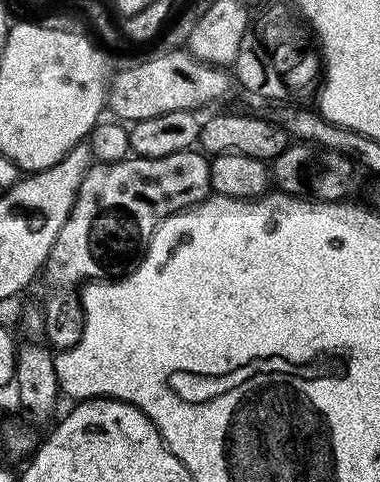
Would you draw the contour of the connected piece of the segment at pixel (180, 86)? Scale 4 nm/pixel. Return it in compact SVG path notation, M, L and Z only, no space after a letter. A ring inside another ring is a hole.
M181 48L181 50L169 50L166 52L166 54L159 55L158 58L149 58L146 60L146 62L141 62L138 64L138 66L131 67L130 70L121 70L118 72L118 74L116 71L116 73L112 75L109 83L109 89L107 91L107 106L110 111L113 109L112 117L114 119L120 120L125 124L134 124L139 121L150 120L151 117L163 116L165 113L183 112L184 110L201 112L201 109L203 109L204 106L209 106L212 104L212 102L223 101L224 98L232 92L233 86L235 87L235 82L228 69L219 66L212 66L206 62L201 62L193 54L189 53L188 49Z

